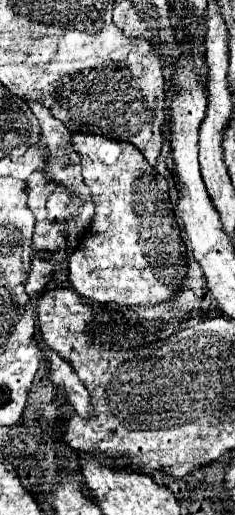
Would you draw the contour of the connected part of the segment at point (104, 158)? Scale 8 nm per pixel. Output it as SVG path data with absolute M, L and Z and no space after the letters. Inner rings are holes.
M72 135L72 145L82 159L82 177L92 193L96 207L90 227L68 259L68 279L74 285L74 291L92 301L136 307L154 307L172 301L176 291L182 289L188 271L188 255L168 197L168 181L144 159L144 155L132 143L108 139L102 135Z

